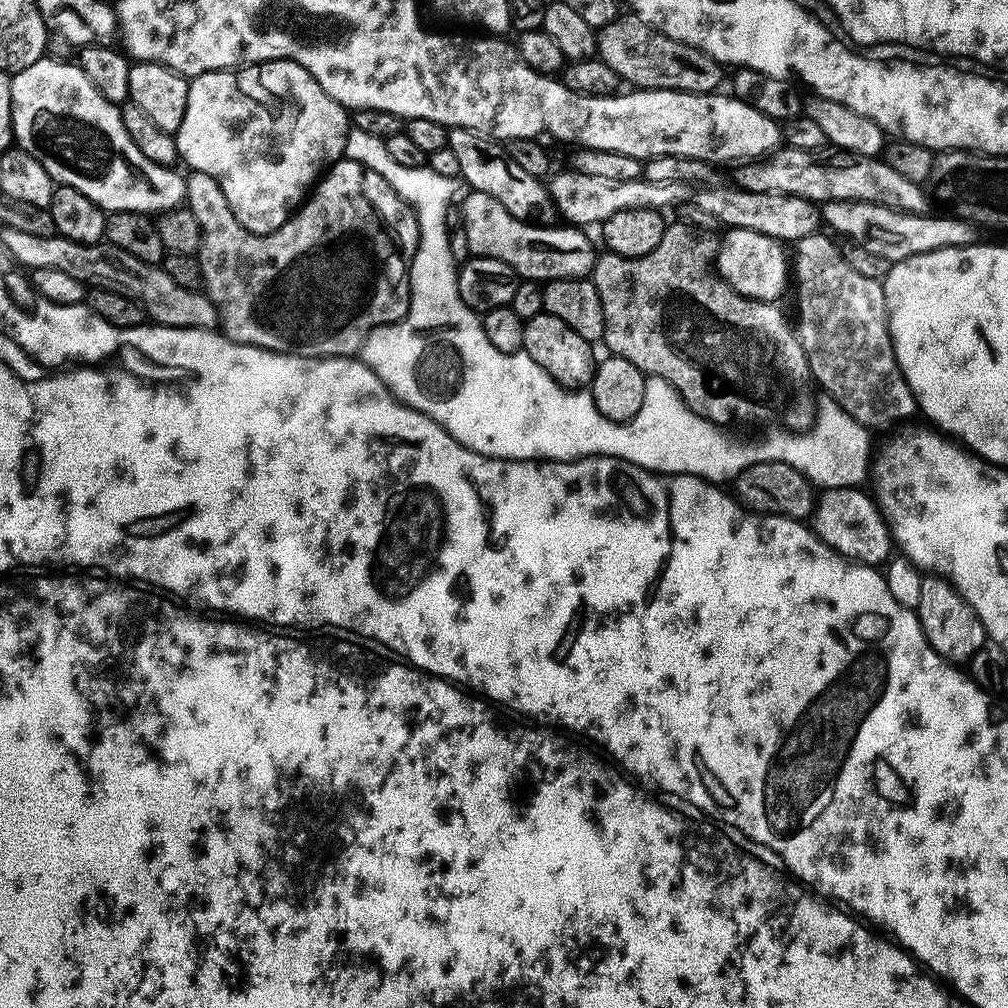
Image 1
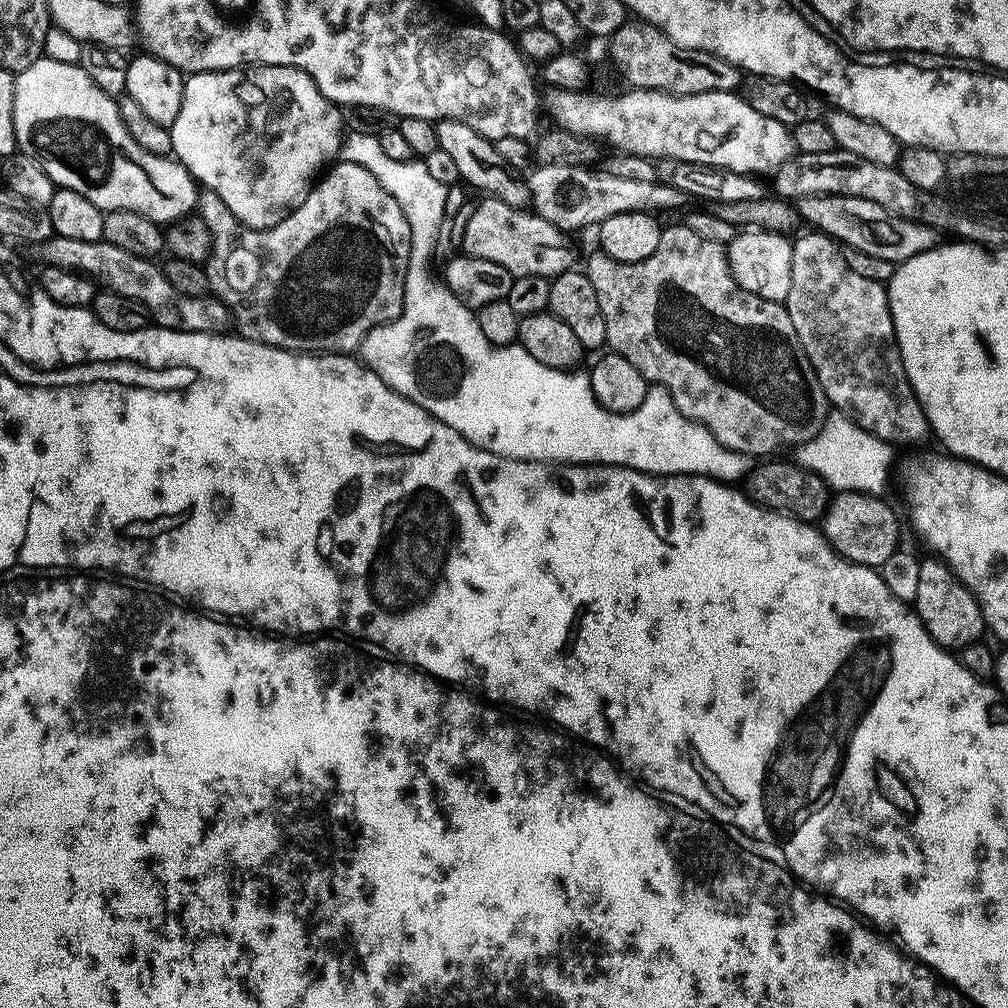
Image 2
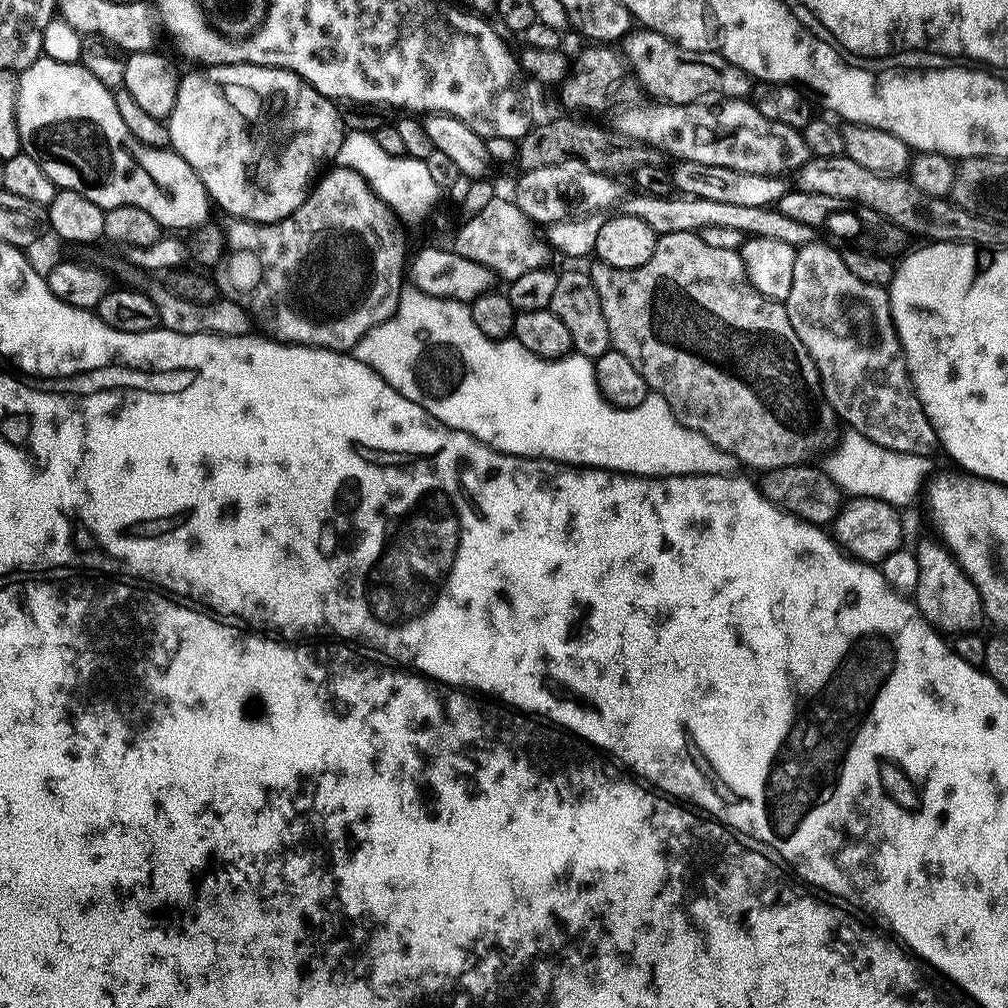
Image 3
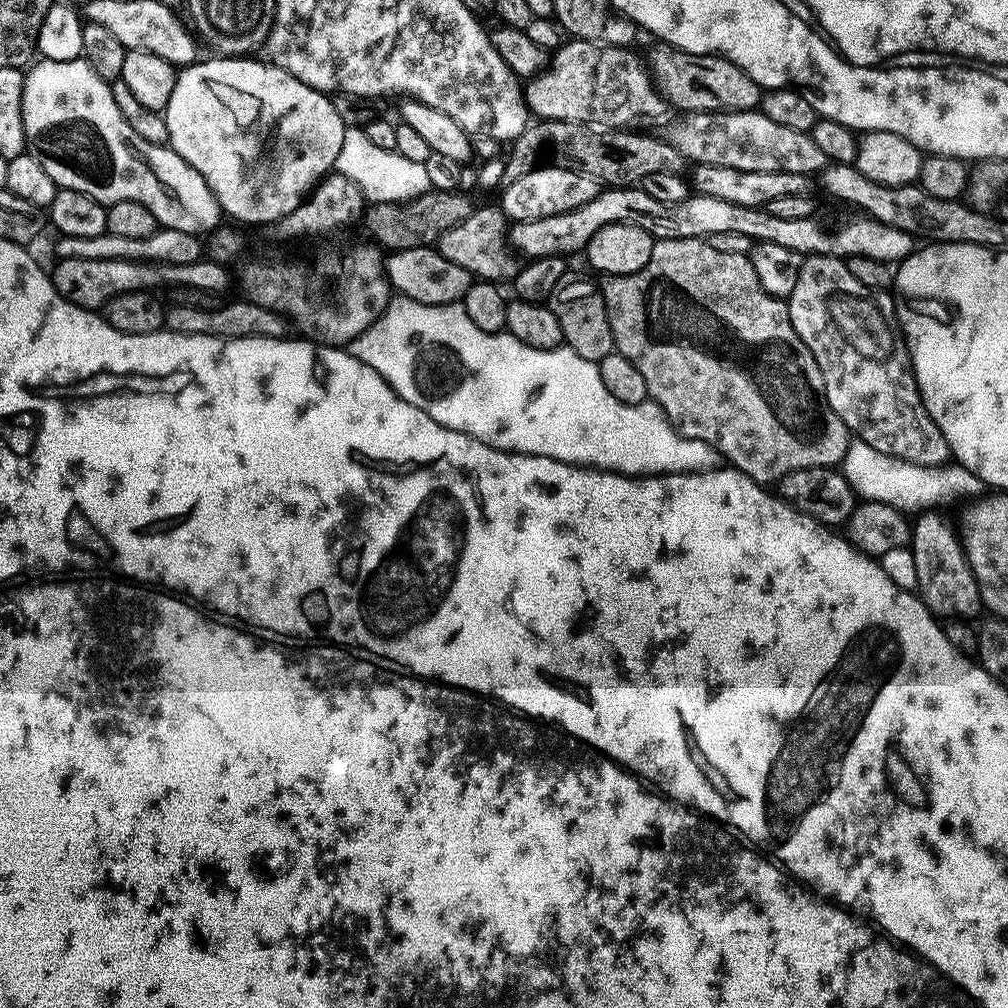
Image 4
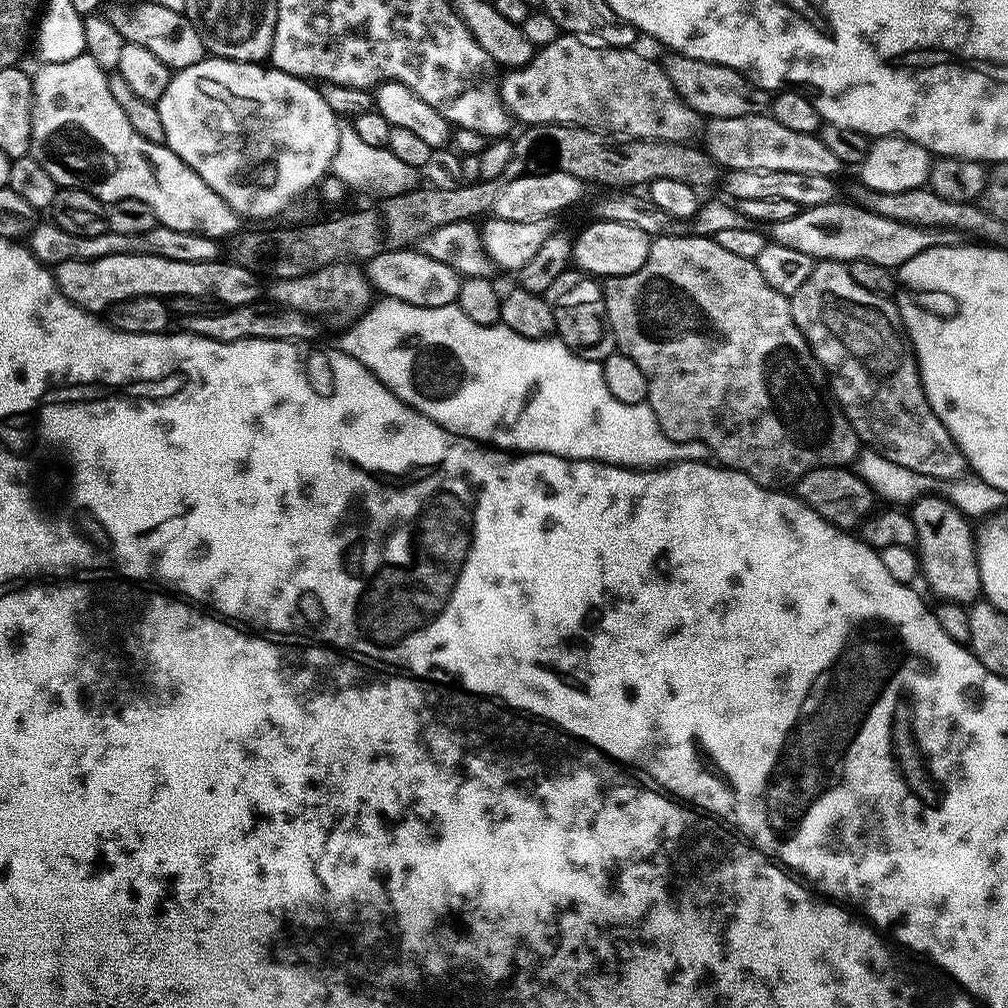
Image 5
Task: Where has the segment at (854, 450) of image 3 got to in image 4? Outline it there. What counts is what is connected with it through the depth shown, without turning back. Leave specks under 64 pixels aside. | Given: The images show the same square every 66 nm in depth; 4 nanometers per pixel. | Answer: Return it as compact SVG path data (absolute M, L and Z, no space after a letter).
M853 439L848 445L842 461L842 473L857 497L894 506L905 514L919 514L925 510L935 509L938 506L936 504L951 492L960 492L963 488L976 492L982 488L982 481L973 476L967 468L927 468L921 464L899 460L890 454L882 454L882 450L874 450L874 446L870 446L865 440L857 439Z

